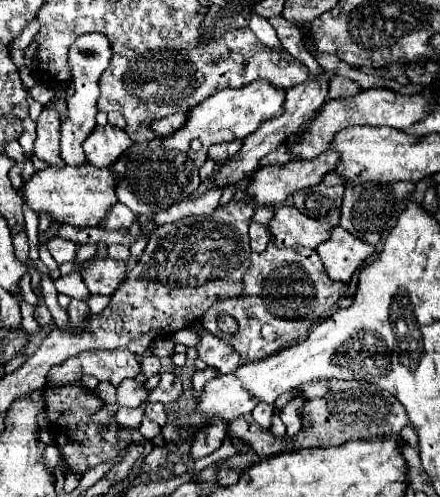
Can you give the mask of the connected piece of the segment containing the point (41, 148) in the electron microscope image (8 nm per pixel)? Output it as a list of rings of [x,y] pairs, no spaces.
[[[44,107],[38,121],[36,121],[36,143],[34,143],[34,155],[48,165],[64,167],[62,157],[58,155],[58,131],[60,131],[60,113],[54,109]]]

